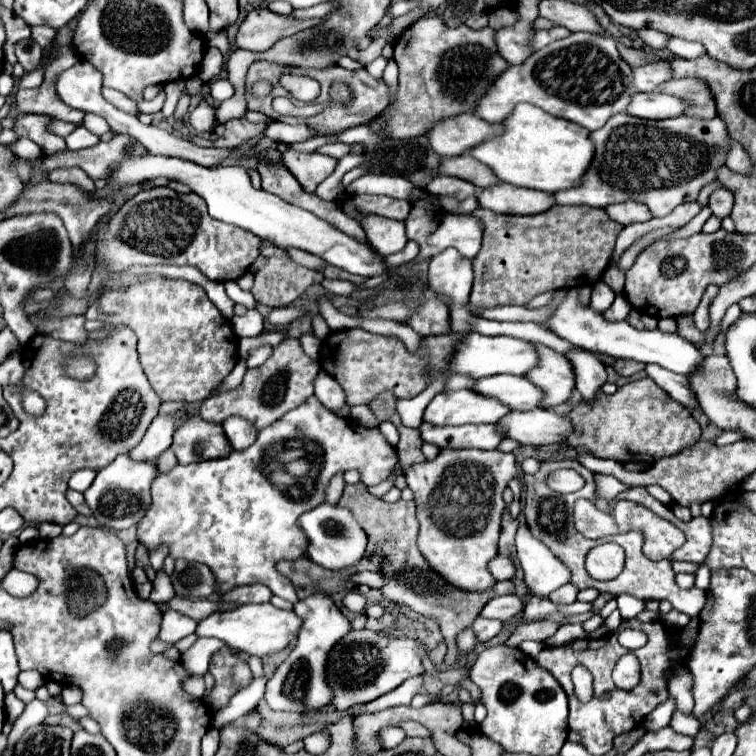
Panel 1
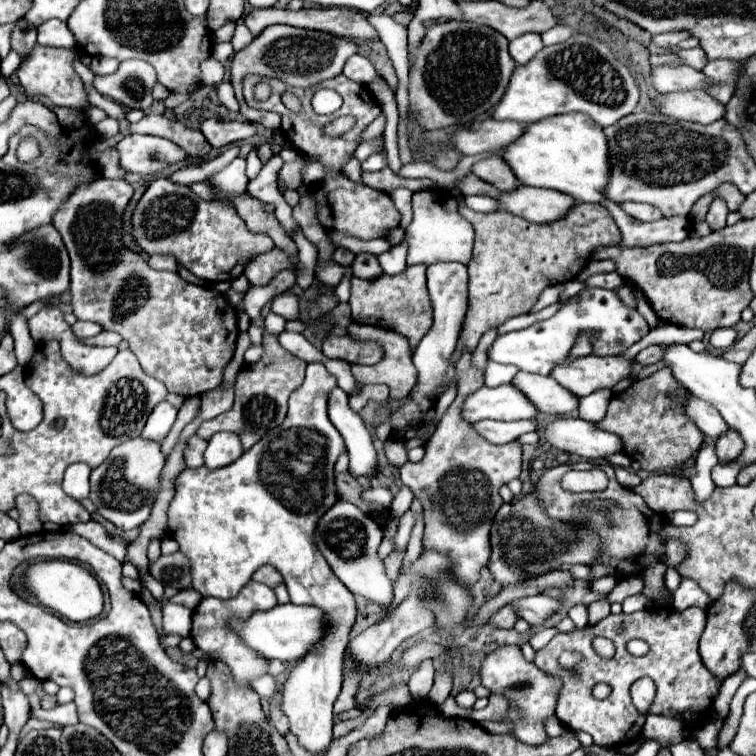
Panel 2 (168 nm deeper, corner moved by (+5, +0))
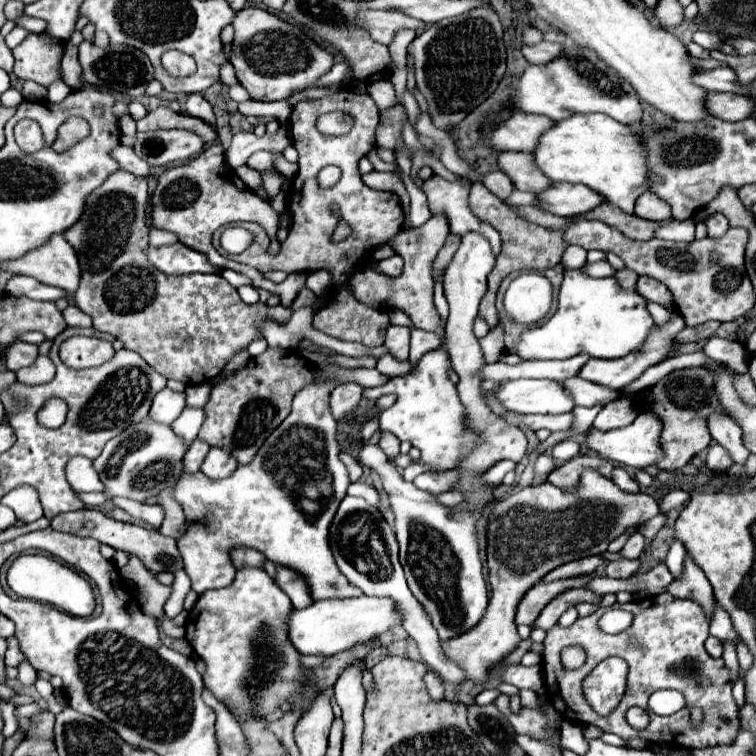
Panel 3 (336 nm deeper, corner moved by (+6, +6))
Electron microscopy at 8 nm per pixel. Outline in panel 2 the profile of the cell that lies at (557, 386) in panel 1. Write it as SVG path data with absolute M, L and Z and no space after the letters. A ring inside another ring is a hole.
M568 356L556 370L552 370L552 378L562 384L566 390L572 390L576 396L586 396L598 388L612 388L616 382L626 378L632 370L632 360L624 360L618 356L584 356L574 358Z

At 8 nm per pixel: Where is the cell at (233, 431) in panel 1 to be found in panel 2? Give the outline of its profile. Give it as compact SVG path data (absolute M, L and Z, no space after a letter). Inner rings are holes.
M220 432L214 434L210 438L210 444L204 452L204 466L206 468L218 468L218 466L226 466L230 462L234 462L240 454L242 454L242 446L240 446L240 438L236 438L236 434L228 434L228 432Z

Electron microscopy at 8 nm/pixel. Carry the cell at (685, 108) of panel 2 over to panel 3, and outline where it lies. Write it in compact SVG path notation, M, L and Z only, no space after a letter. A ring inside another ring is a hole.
M711 92L705 100L705 106L711 116L721 120L745 120L755 114L755 104L749 96L741 94L717 94Z

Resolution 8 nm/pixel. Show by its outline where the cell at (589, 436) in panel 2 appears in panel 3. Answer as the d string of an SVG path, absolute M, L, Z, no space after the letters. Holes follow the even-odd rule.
M641 410L639 416L635 418L635 422L631 426L617 428L617 430L609 430L609 432L601 432L601 430L591 428L585 434L585 442L599 456L603 456L603 458L607 458L611 462L619 462L619 464L625 464L629 468L645 470L649 466L655 466L655 462L663 458L663 450L661 450L661 444L659 444L661 428L663 428L663 424L661 424L661 420L653 412Z

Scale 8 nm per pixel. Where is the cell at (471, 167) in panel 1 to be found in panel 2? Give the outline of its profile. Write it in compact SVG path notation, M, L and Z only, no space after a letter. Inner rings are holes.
M486 158L486 160L476 162L472 166L472 174L476 174L484 182L496 186L500 192L514 190L520 184L516 180L516 176L512 174L512 170L508 168L508 164L500 158Z

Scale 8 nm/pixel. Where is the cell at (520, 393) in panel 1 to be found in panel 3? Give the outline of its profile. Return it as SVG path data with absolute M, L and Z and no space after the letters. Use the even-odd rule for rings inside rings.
M579 376L569 378L563 384L571 390L577 406L597 406L597 404L605 406L605 404L609 404L609 402L613 402L613 400L617 400L621 396L619 390L599 386L595 382L587 382L587 380L579 378Z

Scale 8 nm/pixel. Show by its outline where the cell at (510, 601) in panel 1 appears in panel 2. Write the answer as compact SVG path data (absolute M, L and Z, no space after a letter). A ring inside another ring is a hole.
M536 594L528 598L518 598L516 602L512 602L512 608L530 626L536 626L536 624L542 624L548 616L552 616L560 608L560 600L550 598L546 594Z

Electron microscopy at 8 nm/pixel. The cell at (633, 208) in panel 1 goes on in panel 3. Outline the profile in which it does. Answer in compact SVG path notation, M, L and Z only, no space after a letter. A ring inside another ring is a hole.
M653 192L643 194L637 202L635 202L635 214L647 220L669 220L671 218L671 206L661 200L659 196L653 196Z

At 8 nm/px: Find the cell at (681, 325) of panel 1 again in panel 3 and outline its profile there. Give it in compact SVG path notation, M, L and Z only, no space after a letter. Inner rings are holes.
M711 336L711 338L707 340L707 344L703 346L703 352L705 352L707 356L711 356L713 360L719 360L719 362L731 366L731 370L737 372L737 374L745 374L745 372L747 372L749 352L747 352L747 348L741 346L737 340Z

